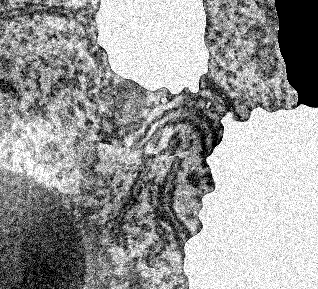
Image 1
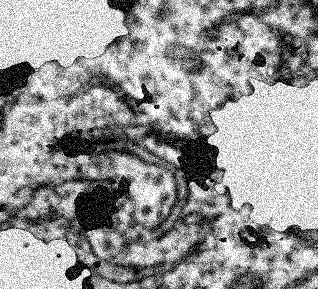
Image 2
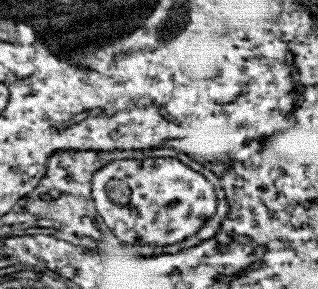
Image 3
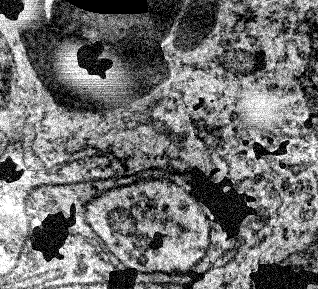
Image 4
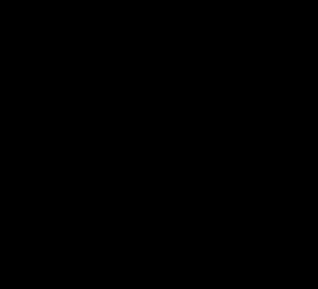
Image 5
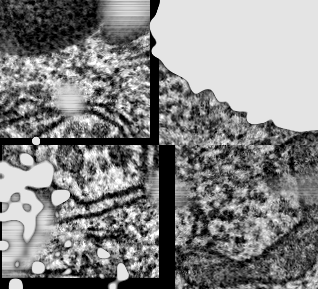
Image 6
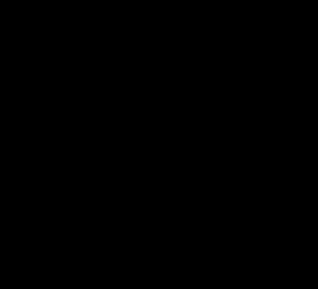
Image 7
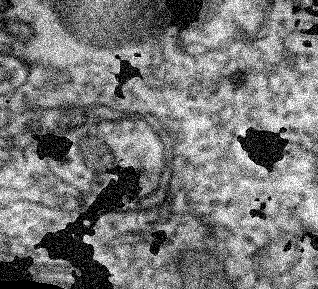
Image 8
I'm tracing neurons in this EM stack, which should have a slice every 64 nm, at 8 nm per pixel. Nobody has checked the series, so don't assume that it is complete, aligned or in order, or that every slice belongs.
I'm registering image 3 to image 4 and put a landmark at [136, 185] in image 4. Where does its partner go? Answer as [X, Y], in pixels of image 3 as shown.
[134, 157]

